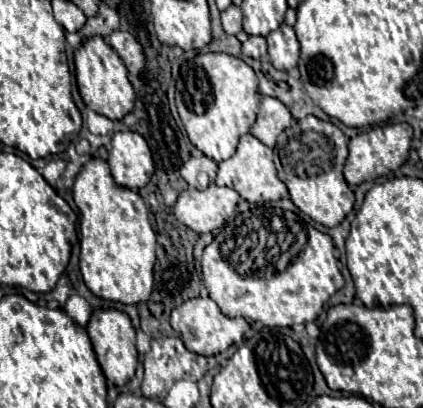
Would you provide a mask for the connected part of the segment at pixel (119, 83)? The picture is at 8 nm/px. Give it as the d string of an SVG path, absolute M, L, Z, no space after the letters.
M102 37L84 41L80 49L76 49L74 61L76 61L76 81L78 81L80 95L92 111L112 121L122 121L124 115L134 111L136 93L128 81L128 71L124 63L120 63L120 57L112 51L112 47L108 47L108 43Z

